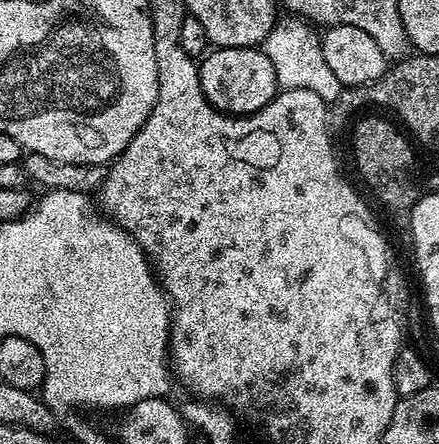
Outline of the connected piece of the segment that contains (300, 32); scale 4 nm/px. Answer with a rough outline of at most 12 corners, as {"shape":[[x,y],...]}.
{"shape":[[277,18],[262,44],[277,84],[325,104],[342,85],[317,28]]}

